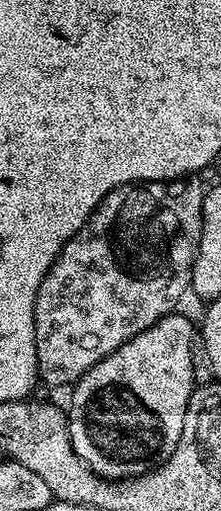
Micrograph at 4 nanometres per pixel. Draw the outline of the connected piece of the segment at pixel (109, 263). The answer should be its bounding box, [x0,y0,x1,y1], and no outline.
[35,176,205,386]

